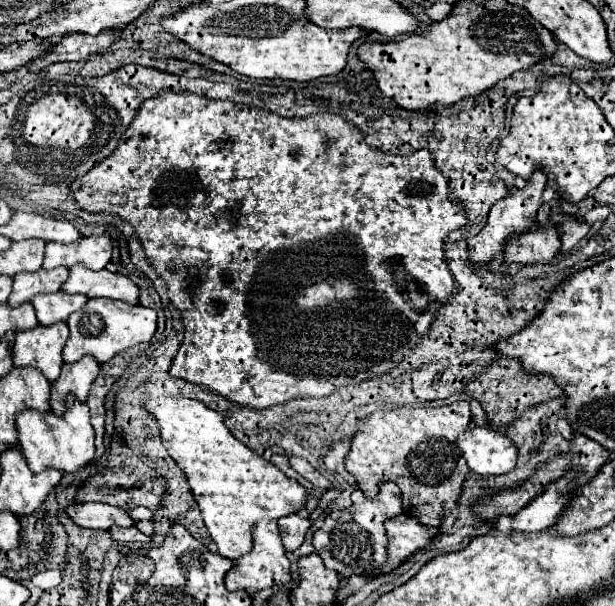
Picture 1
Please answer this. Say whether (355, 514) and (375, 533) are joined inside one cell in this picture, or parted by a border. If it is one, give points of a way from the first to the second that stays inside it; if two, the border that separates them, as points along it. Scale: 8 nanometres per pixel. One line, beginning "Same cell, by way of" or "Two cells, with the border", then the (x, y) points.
Same cell, by way of (367, 525)

